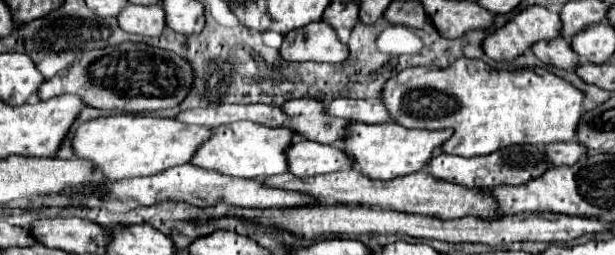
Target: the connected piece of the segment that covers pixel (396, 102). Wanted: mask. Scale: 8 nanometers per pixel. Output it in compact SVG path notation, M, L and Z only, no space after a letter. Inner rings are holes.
M456 59L448 67L408 67L384 83L380 101L386 105L386 109L390 109L390 117L394 117L394 123L402 127L430 131L452 129L452 137L446 139L442 143L442 149L438 151L462 157L490 155L510 145L548 145L558 141L574 141L574 129L580 115L584 113L584 93L572 87L566 79L542 67L526 67L522 71L498 71L482 59Z

